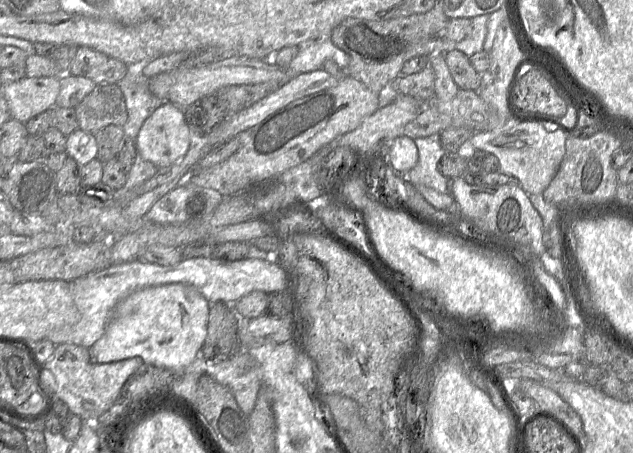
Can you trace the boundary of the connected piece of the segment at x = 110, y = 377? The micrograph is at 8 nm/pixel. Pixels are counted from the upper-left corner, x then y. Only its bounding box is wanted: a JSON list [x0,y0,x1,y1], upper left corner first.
[44,343,143,423]

